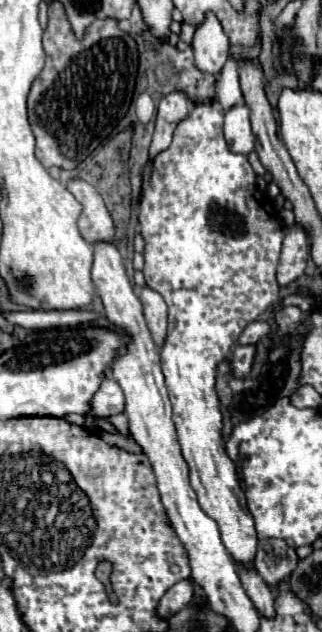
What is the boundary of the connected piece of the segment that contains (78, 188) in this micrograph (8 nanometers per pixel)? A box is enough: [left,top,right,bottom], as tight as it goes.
[68,179,114,241]

